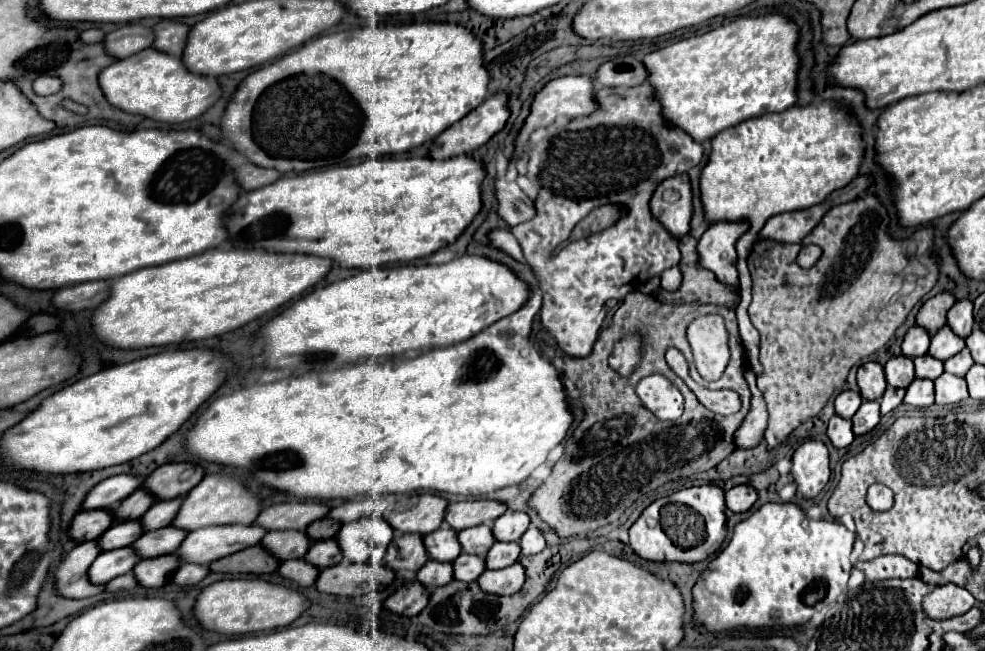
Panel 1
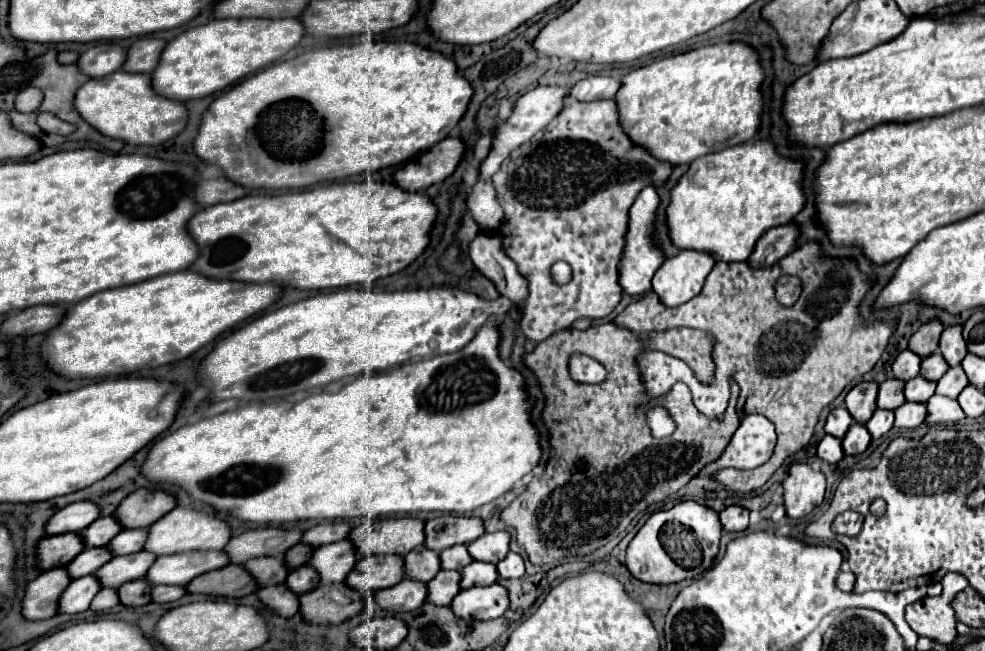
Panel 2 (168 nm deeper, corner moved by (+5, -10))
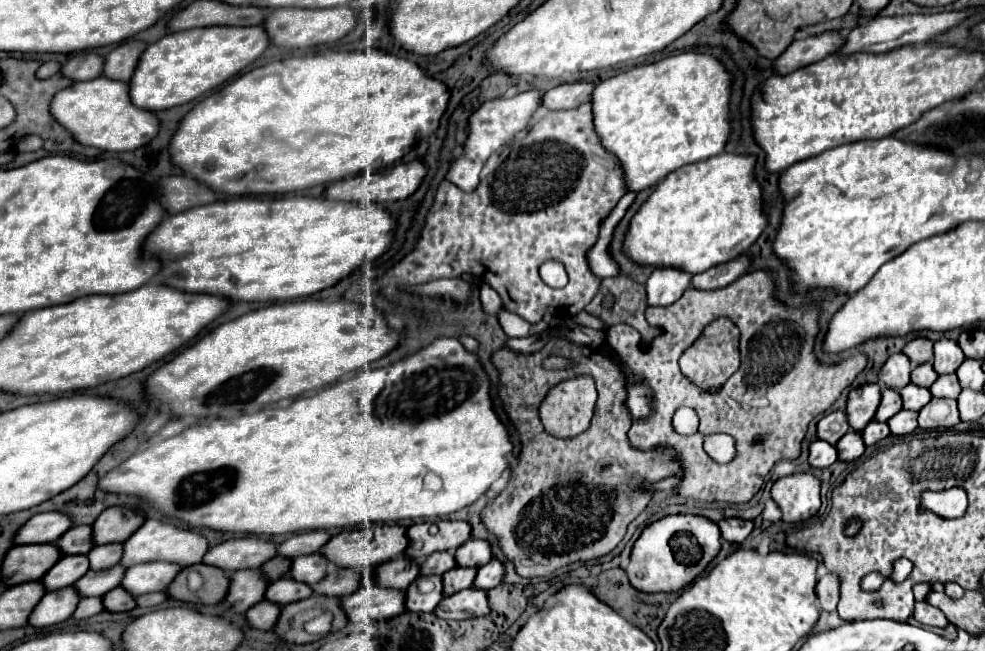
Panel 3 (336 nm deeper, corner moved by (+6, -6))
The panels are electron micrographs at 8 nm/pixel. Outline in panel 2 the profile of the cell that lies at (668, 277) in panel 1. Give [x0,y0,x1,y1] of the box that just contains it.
[652,251,714,307]

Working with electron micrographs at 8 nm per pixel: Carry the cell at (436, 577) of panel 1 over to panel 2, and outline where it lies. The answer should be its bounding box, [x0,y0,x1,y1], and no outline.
[372,579,426,613]

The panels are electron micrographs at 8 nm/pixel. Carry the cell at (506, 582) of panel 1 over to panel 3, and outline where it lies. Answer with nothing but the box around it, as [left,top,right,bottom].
[435,587,489,619]

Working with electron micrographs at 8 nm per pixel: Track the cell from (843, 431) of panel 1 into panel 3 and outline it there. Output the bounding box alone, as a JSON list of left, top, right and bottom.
[809,439,837,469]

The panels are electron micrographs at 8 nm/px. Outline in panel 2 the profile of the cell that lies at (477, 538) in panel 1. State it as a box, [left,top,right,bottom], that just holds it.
[440,545,472,571]

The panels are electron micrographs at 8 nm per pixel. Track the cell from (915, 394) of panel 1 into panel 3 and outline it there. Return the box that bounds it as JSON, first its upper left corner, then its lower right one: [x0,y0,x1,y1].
[887,409,917,435]

